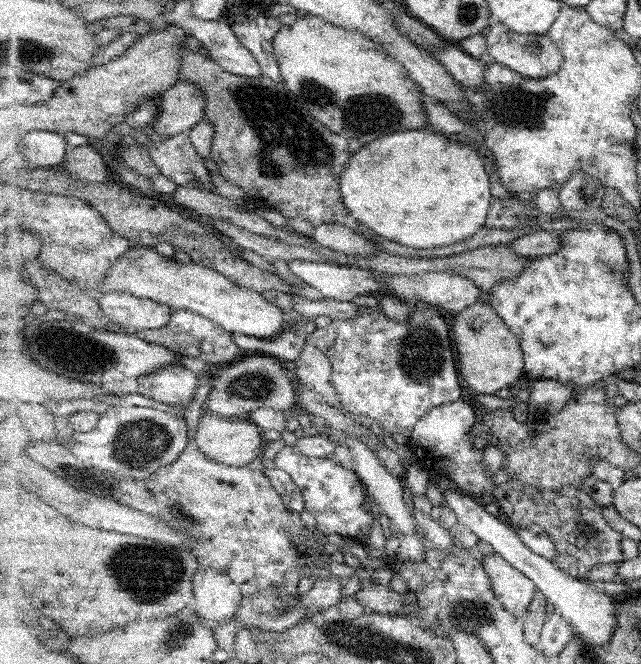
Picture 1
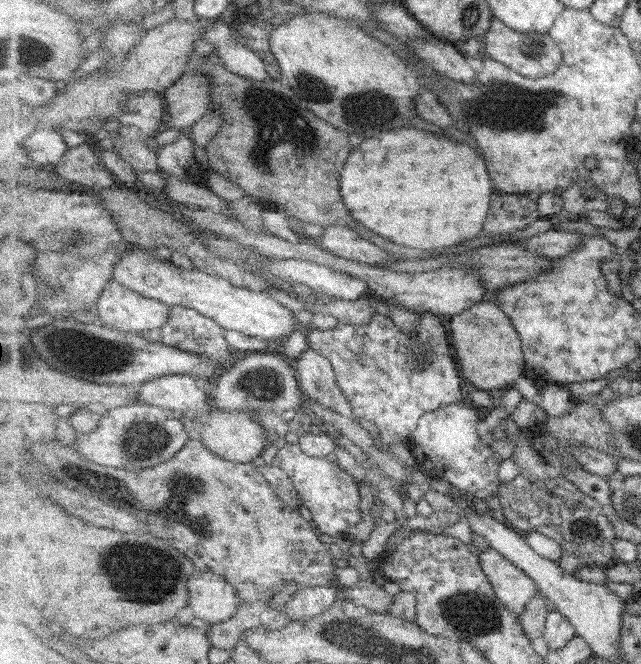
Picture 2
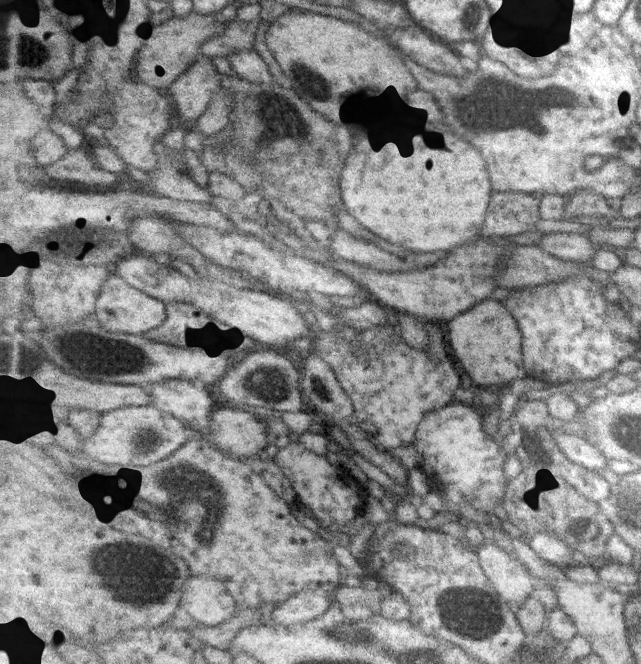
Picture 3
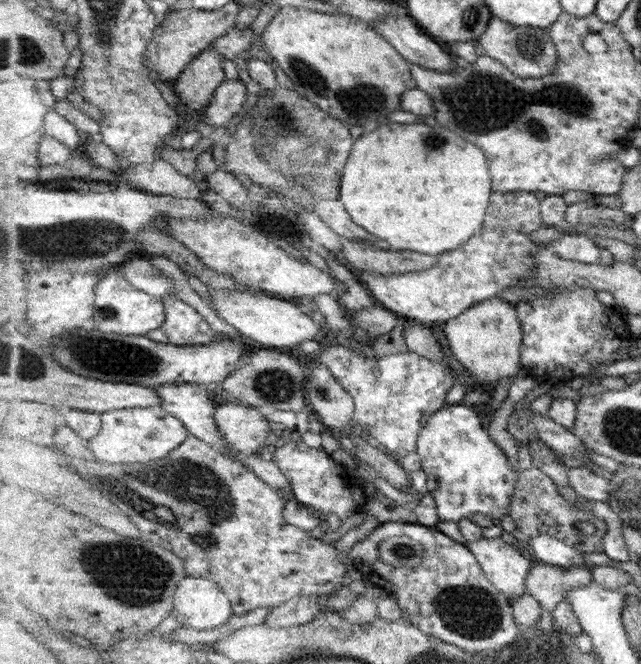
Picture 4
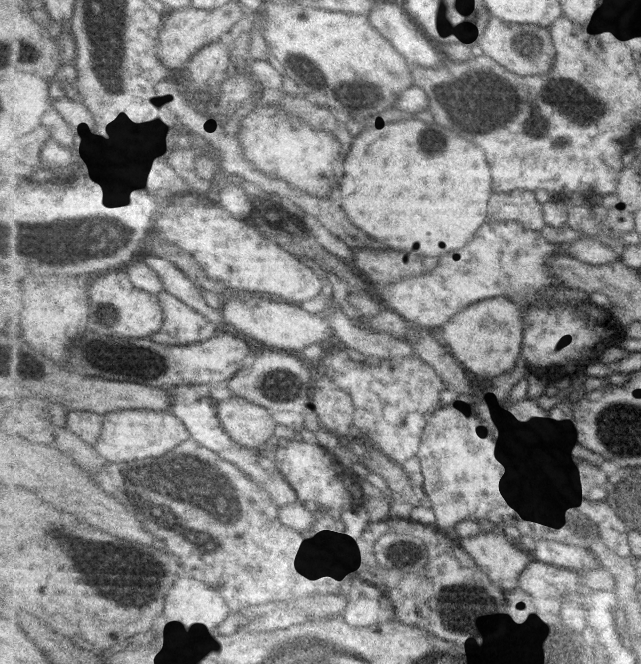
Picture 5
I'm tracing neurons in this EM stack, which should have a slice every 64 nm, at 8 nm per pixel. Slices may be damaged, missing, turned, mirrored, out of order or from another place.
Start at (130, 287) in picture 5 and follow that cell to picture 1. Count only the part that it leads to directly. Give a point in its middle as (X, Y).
(128, 312)

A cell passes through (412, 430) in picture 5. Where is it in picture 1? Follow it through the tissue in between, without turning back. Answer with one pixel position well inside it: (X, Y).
(395, 373)

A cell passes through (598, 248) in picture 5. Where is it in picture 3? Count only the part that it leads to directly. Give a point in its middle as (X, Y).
(572, 248)

